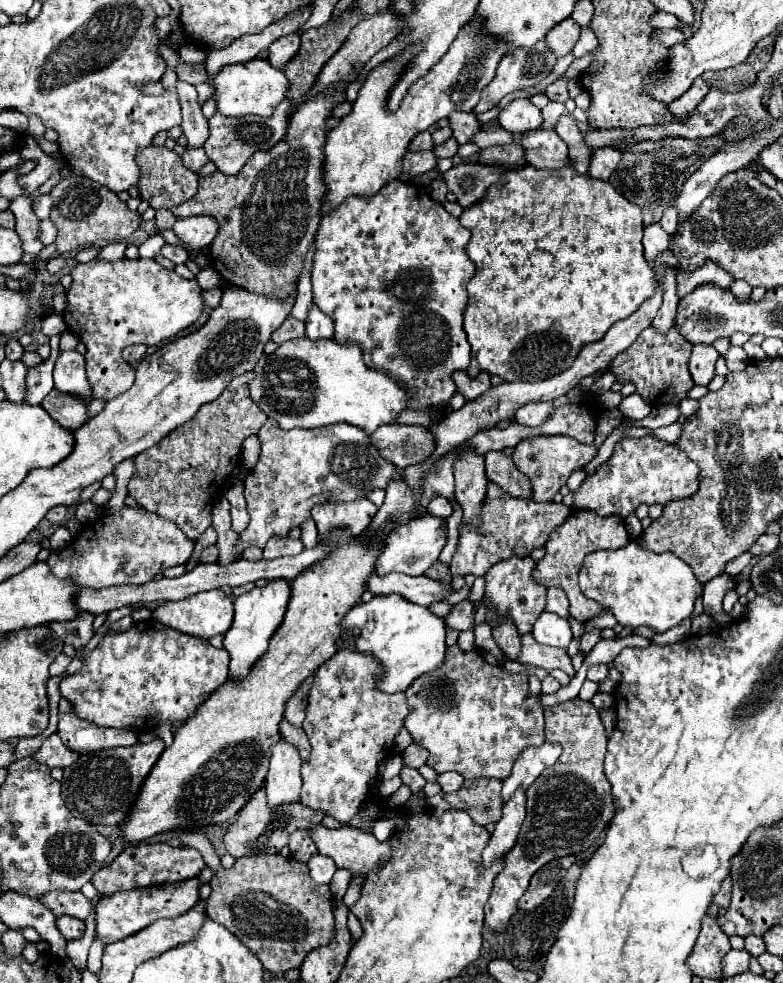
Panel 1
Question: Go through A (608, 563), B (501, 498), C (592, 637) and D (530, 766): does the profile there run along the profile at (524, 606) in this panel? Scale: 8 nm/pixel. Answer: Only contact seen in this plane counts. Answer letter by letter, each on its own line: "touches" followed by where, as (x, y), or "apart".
A: apart
B: touches (504, 560)
C: apart
D: apart

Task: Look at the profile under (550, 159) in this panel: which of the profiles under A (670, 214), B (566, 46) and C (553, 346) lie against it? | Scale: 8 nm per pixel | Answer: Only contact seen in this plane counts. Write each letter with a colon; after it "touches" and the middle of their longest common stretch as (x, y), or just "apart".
A: apart
B: apart
C: touches (545, 168)

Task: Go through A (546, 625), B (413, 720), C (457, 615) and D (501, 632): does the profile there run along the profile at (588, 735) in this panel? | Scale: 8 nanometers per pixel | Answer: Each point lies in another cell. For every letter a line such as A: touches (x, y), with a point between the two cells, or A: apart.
A: apart
B: touches (543, 725)
C: apart
D: apart

